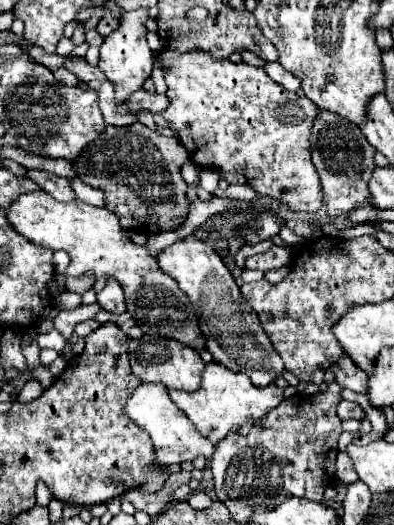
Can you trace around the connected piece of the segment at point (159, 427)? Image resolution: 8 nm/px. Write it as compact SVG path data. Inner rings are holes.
M140 383L136 389L132 389L128 401L124 403L124 413L140 427L144 429L152 443L154 443L154 453L160 465L172 465L172 463L184 463L192 461L198 455L204 455L206 459L212 457L214 445L206 441L194 425L186 419L186 415L170 401L166 387L162 383Z

